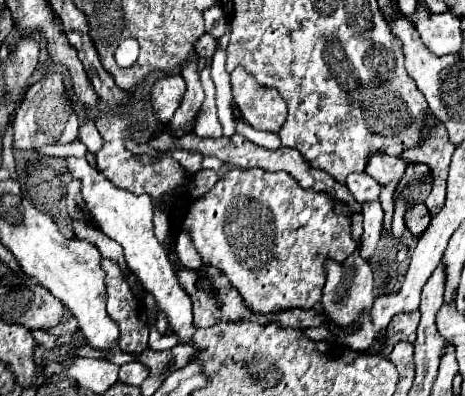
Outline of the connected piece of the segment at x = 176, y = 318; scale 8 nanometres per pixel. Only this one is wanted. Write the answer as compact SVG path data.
M65 157L65 163L67 163L71 177L81 183L81 187L79 187L81 197L83 197L89 213L101 227L101 231L123 247L127 267L137 275L141 285L155 297L159 311L163 311L167 315L169 325L173 325L173 329L177 329L177 337L181 339L181 343L189 343L193 337L193 331L195 331L191 299L179 285L179 281L173 273L173 265L167 257L167 251L163 245L159 245L159 241L153 233L153 201L151 201L151 197L149 195L133 195L125 189L111 185L111 181L107 181L95 167L91 167L87 163L87 159Z

